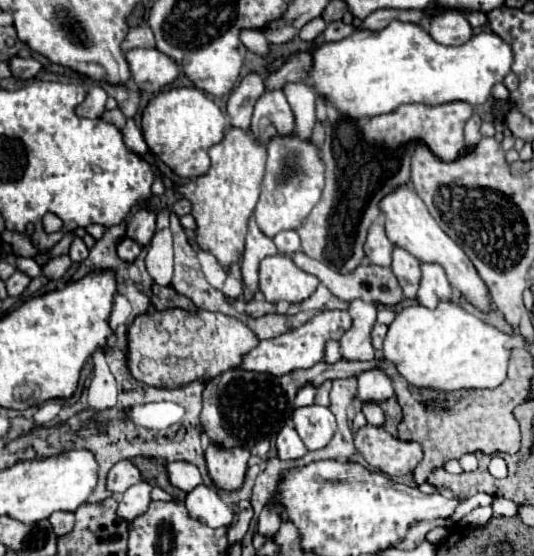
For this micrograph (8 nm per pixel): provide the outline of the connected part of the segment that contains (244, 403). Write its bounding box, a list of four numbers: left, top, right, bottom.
[202,360,374,448]

